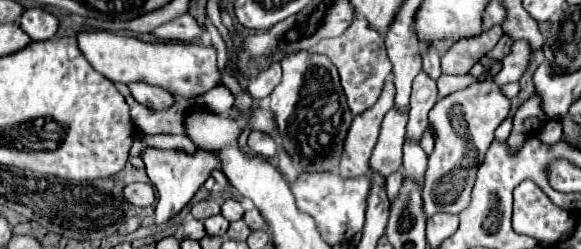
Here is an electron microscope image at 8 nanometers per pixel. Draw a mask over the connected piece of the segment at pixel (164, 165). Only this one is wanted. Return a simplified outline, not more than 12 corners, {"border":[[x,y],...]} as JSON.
{"border":[[142,151],[168,223],[218,169],[210,153]]}

